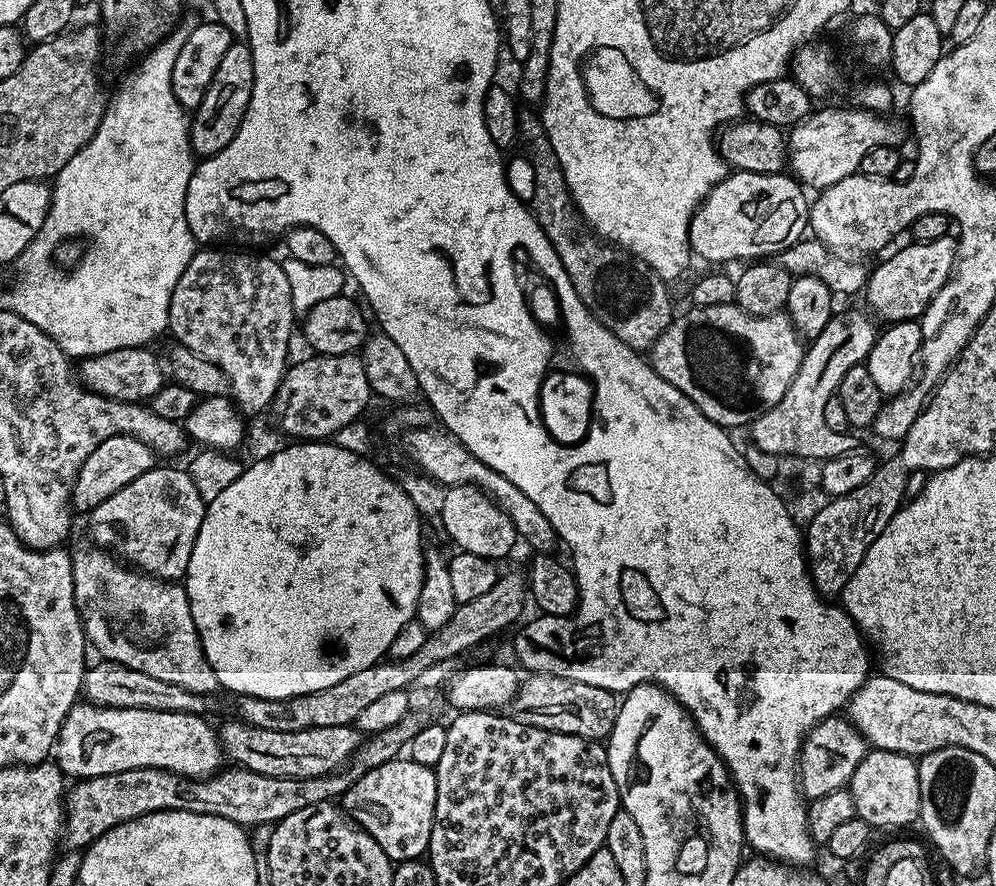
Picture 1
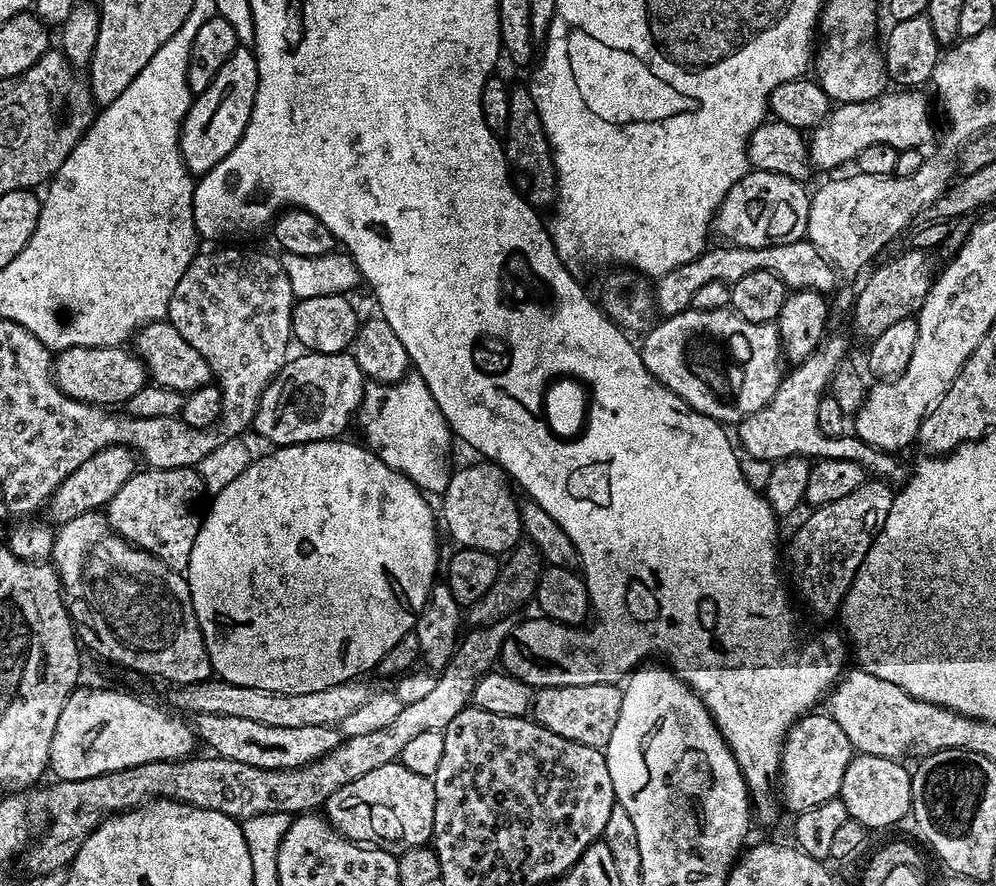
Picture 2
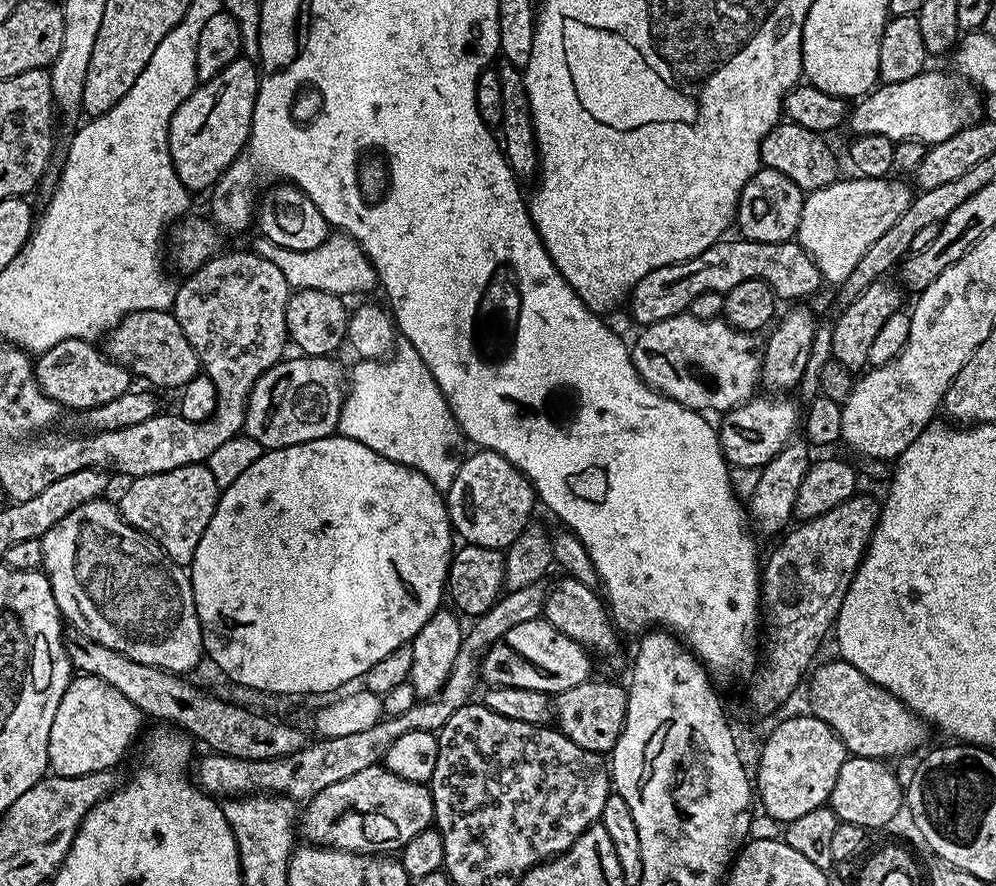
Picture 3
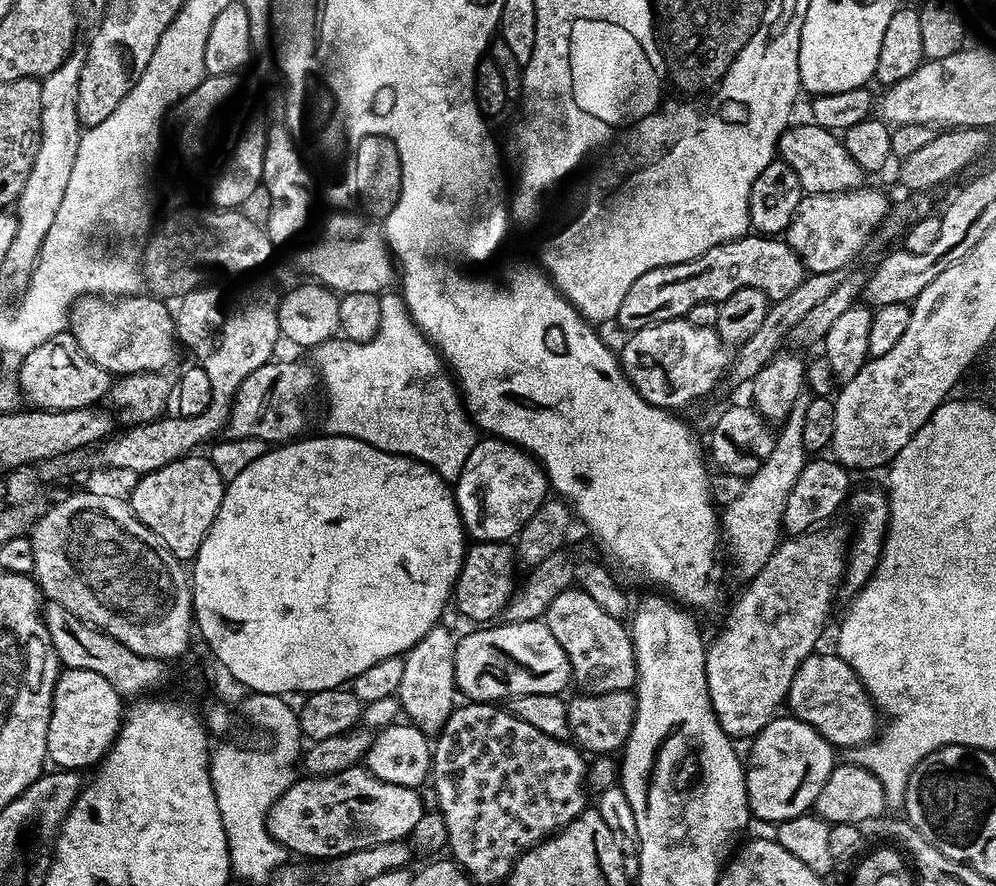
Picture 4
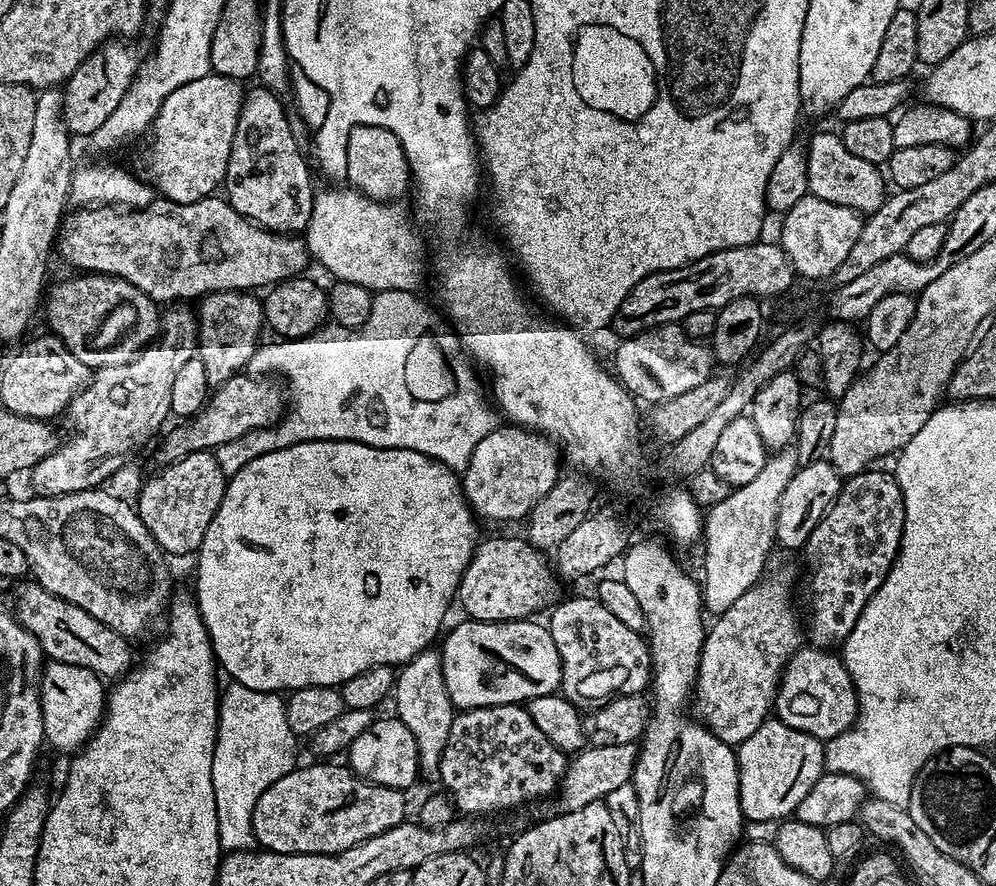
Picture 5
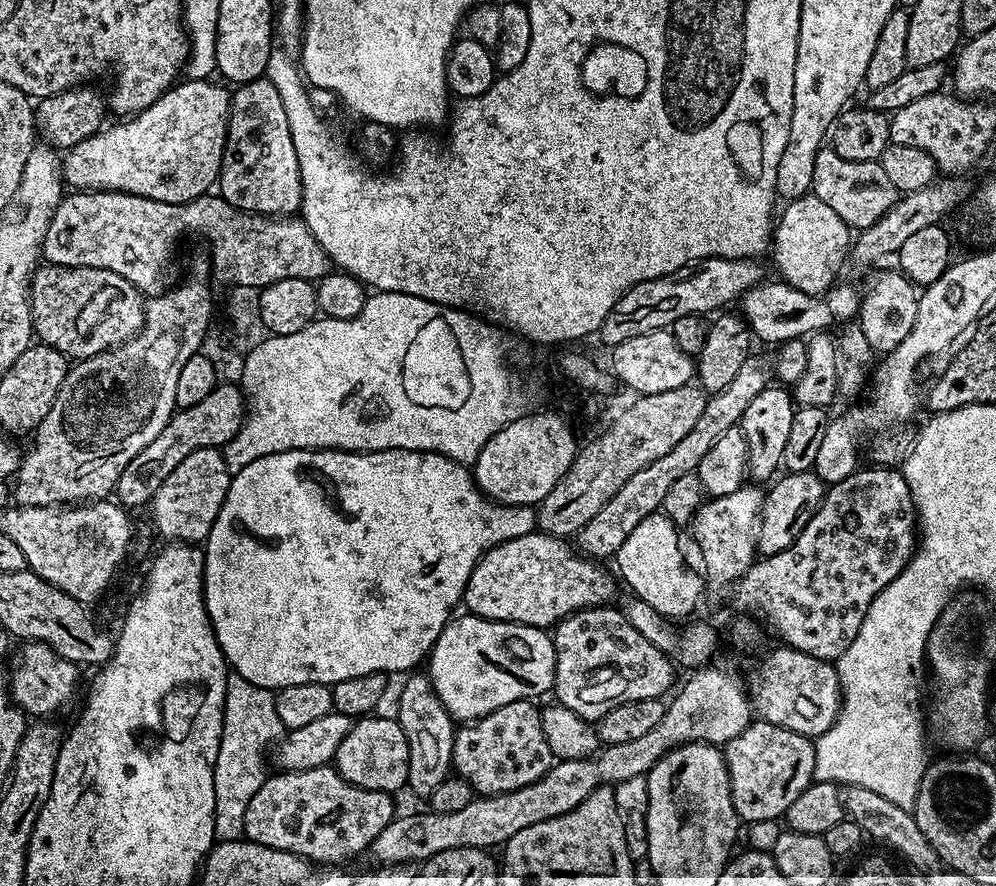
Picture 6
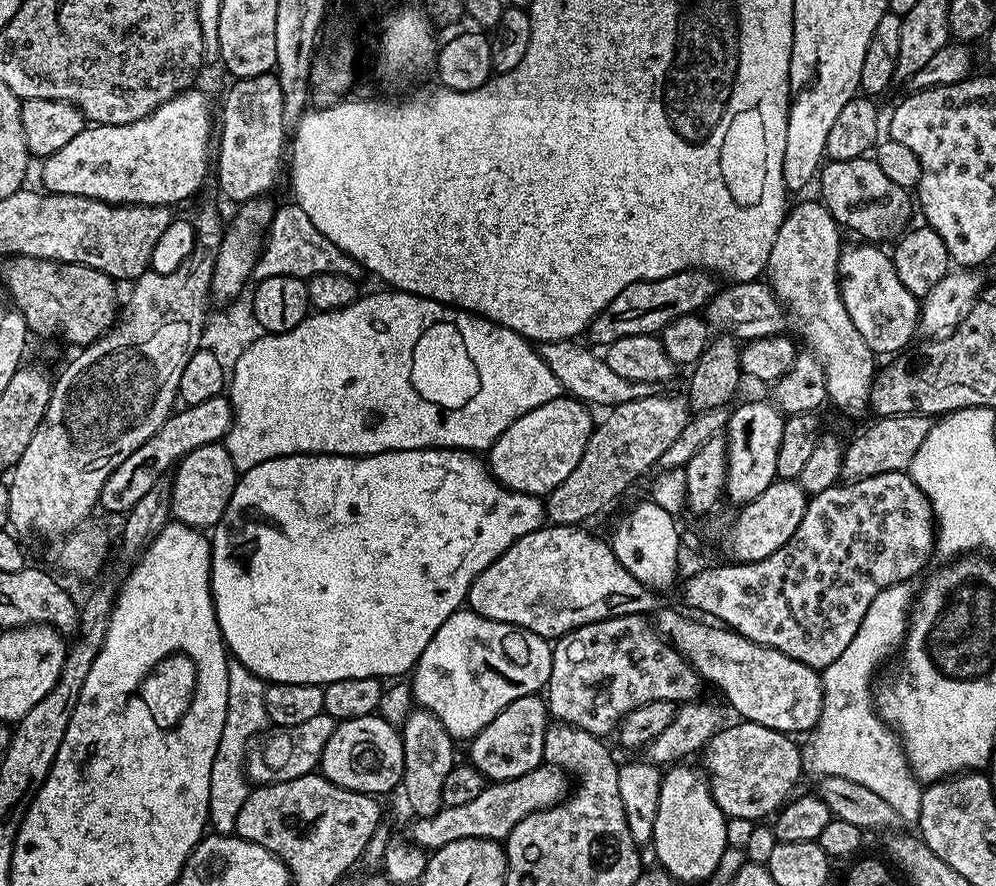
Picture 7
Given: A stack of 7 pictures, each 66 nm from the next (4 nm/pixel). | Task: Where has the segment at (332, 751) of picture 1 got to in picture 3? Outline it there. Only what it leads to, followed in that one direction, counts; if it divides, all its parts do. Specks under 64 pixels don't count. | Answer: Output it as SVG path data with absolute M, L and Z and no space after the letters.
M69 631L66 647L73 669L110 682L110 686L126 694L126 698L130 698L130 702L134 702L136 709L145 717L153 716L156 722L167 722L183 730L193 741L201 740L208 747L205 749L213 753L243 760L273 760L294 754L306 743L306 737L292 724L271 720L268 717L271 715L263 711L231 704L220 699L219 695L203 693L183 675L154 666L142 666L142 662L134 662L134 658L118 654L118 650L102 646L102 642L94 642L94 638L86 638L86 634Z

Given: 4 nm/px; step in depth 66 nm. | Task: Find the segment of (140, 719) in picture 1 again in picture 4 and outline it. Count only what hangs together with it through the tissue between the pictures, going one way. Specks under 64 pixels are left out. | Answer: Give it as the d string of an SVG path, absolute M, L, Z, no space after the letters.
M64 668L52 691L52 713L46 734L47 759L60 770L85 770L103 760L109 746L116 741L126 711L125 701L94 670Z

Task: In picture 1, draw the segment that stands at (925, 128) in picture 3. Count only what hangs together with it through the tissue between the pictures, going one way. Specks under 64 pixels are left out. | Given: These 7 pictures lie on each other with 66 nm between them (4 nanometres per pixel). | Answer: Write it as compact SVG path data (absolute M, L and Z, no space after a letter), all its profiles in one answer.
M851 107L813 111L812 115L794 125L787 133L790 172L801 185L814 190L834 186L847 176L859 173L862 158L870 154L870 150L878 146L900 148L903 145L904 128L898 121L888 120L892 118L879 112L870 112L867 108Z

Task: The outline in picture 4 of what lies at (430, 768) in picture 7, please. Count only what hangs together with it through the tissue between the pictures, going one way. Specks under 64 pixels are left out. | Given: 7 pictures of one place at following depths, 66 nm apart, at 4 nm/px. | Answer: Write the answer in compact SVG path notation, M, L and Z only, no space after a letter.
M437 626L422 638L413 648L403 655L402 682L396 696L400 702L400 711L407 723L413 724L419 732L439 734L445 722L450 718L453 708L458 704L458 689L454 678L454 654L457 637L445 626Z

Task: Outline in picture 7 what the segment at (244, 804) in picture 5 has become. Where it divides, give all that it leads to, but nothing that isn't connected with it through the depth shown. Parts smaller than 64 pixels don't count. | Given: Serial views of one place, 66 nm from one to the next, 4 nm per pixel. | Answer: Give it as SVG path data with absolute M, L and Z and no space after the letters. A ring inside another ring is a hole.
M229 659L226 726L222 726L222 738L218 738L218 754L214 754L214 766L210 770L208 822L213 833L232 834L236 831L238 810L242 810L242 802L246 802L250 791L250 781L246 775L250 745L265 731L263 728L270 724L266 714L265 687L265 681L246 670L242 662ZM252 739L254 740L251 742Z

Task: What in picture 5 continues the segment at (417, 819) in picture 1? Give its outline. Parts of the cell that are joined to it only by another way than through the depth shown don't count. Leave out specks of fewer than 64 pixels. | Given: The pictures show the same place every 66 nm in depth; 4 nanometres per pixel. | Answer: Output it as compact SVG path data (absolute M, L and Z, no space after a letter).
M340 762L320 763L324 764L308 764L305 768L293 768L290 774L278 778L278 782L274 782L274 786L270 786L266 794L258 798L258 806L254 806L252 815L252 829L256 835L256 844L261 849L282 854L335 856L337 852L350 850L350 846L358 846L358 842L366 838L374 838L374 834L382 834L382 830L390 830L405 823L405 793L401 789L371 784Z

